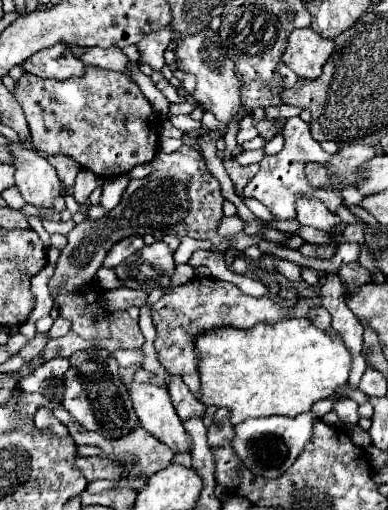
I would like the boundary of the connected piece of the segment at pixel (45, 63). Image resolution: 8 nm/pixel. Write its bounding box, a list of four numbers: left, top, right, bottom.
[22,44,84,80]

